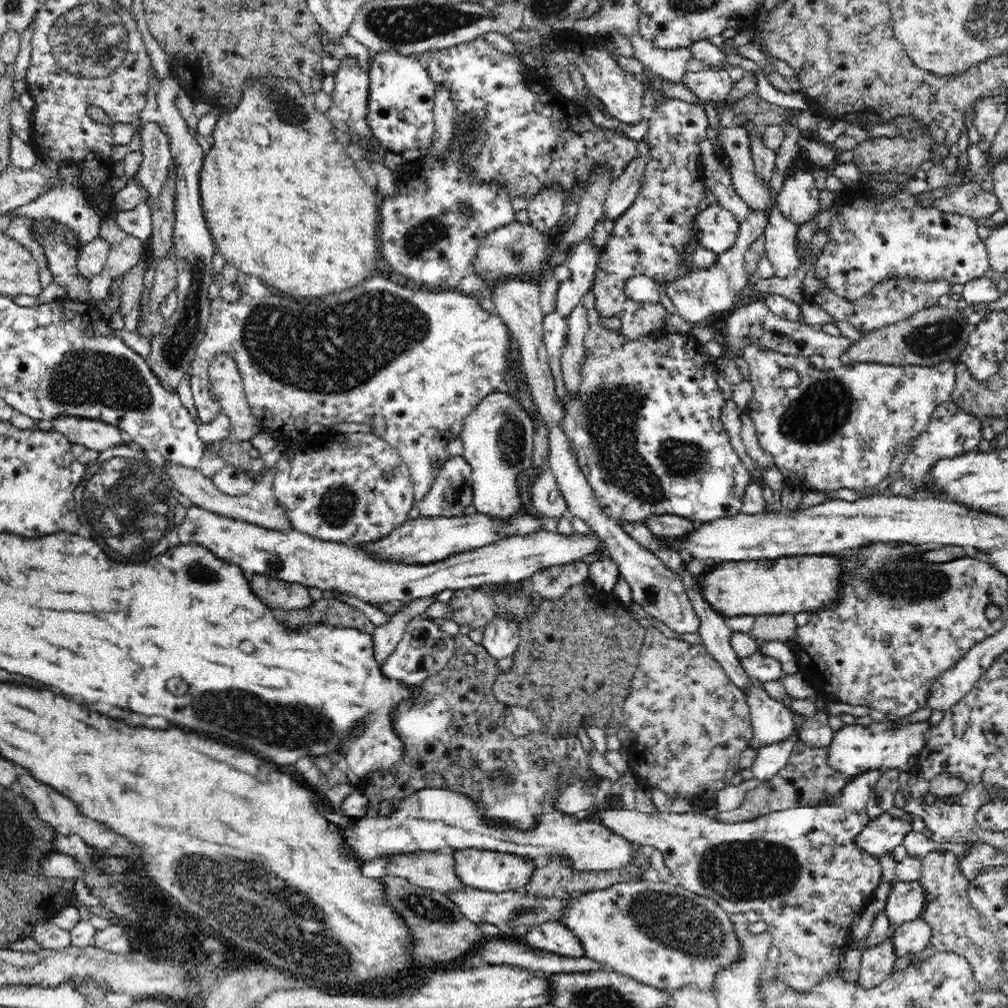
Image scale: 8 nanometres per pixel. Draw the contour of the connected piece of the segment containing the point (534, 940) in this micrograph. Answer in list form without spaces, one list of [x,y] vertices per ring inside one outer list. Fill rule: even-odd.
[[[548,923],[526,933],[529,946],[542,951],[564,956],[570,960],[586,958],[584,941],[564,923]]]

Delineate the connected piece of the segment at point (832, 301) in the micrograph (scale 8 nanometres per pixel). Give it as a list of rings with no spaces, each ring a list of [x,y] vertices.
[[[813,266],[806,280],[806,288],[804,288],[804,291],[806,291],[806,303],[810,305],[820,305],[824,310],[836,317],[836,320],[849,322],[853,324],[856,329],[870,333],[876,332],[876,330],[882,330],[882,328],[888,328],[888,326],[894,326],[894,324],[912,318],[912,316],[918,314],[918,312],[938,305],[938,300],[940,300],[942,296],[946,296],[946,294],[950,292],[950,288],[952,288],[952,285],[946,282],[924,284],[914,283],[914,281],[891,281],[890,283],[876,286],[870,294],[855,299],[854,302],[850,302],[845,298],[836,296],[832,291],[816,283],[816,281],[814,281]]]

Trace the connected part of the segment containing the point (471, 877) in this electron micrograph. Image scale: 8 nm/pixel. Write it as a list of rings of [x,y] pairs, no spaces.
[[[474,848],[458,849],[454,852],[458,859],[458,873],[469,887],[489,892],[511,892],[523,890],[538,871],[536,859],[522,853],[476,850]]]

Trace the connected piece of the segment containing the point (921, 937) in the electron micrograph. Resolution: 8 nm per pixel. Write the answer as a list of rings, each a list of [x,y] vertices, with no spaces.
[[[926,917],[901,922],[896,930],[898,955],[922,952],[931,943],[932,936],[934,936],[934,927]]]

